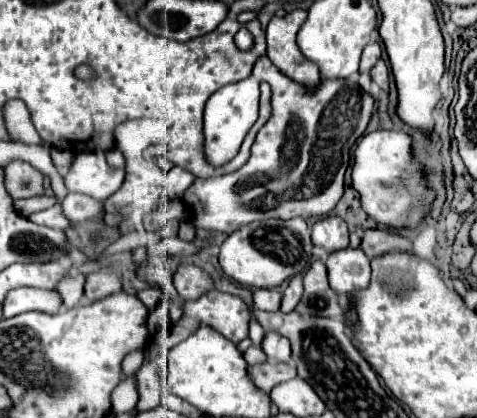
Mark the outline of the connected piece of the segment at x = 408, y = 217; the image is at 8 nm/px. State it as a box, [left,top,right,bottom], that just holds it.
[352,129,434,227]

